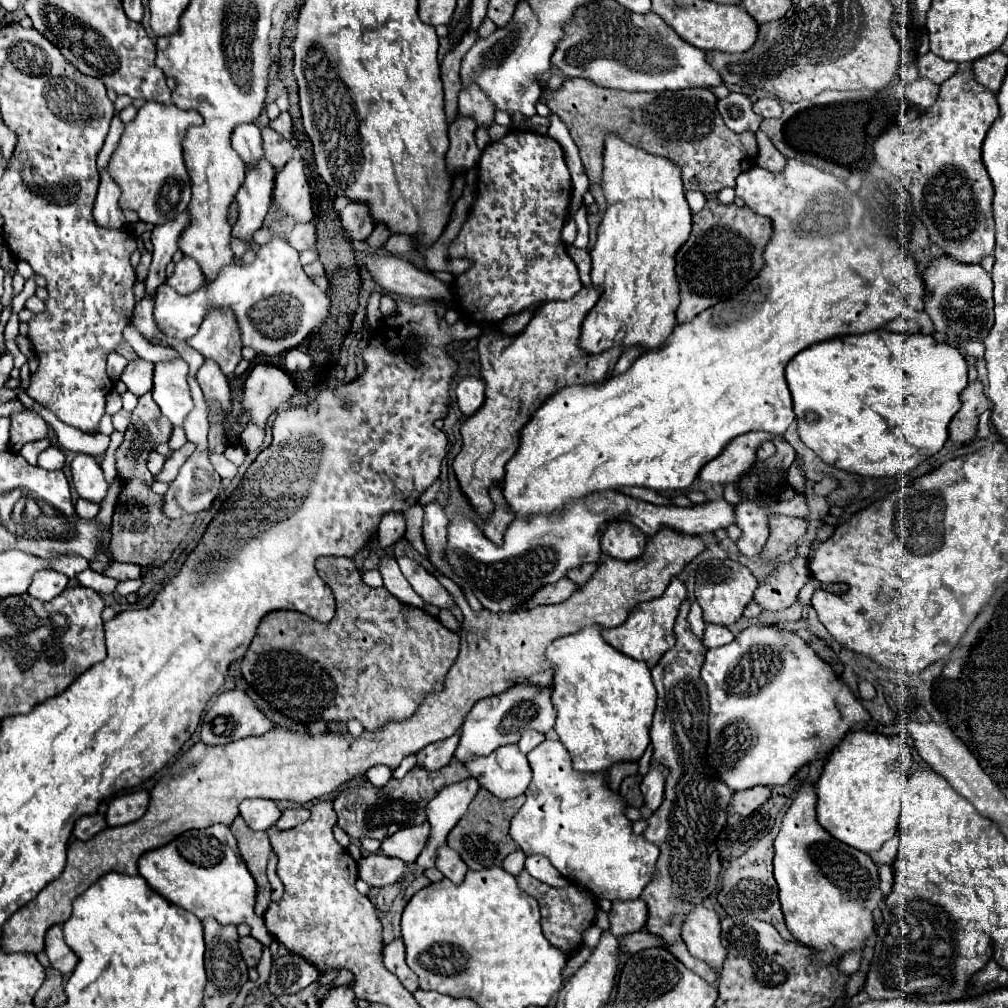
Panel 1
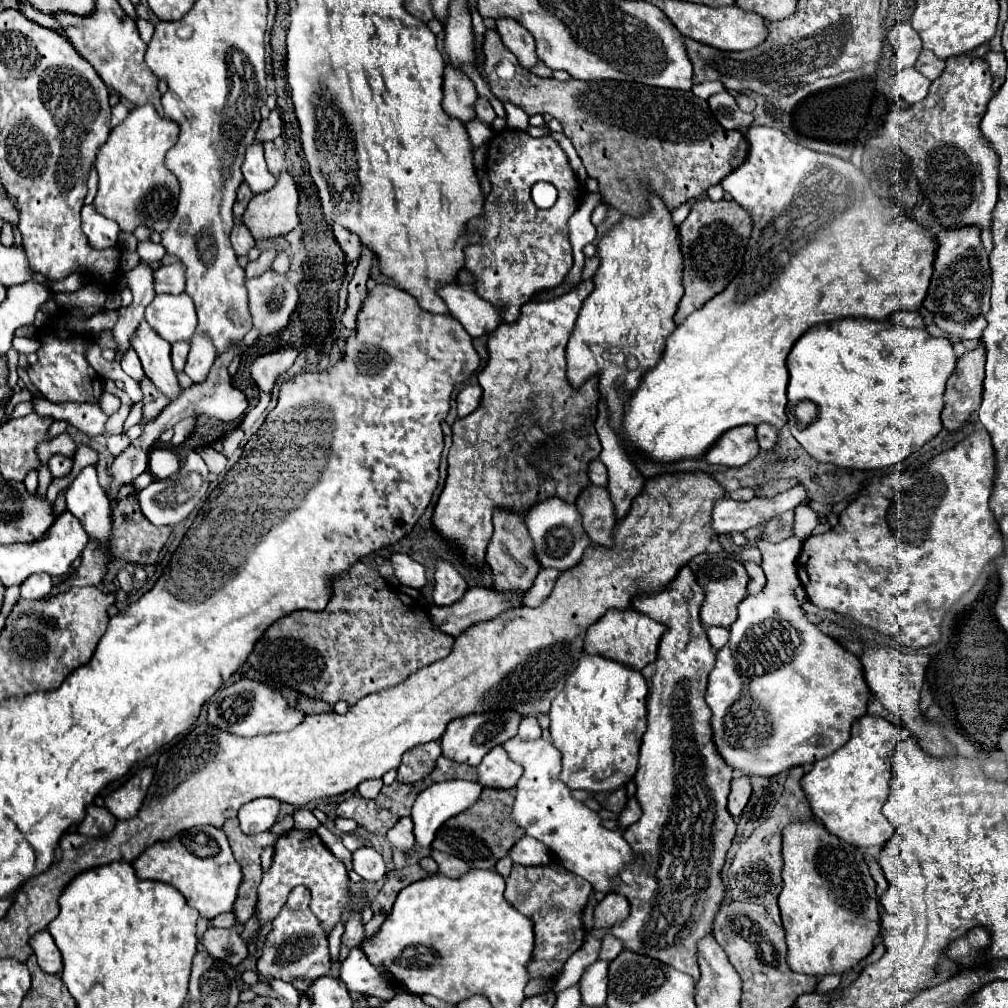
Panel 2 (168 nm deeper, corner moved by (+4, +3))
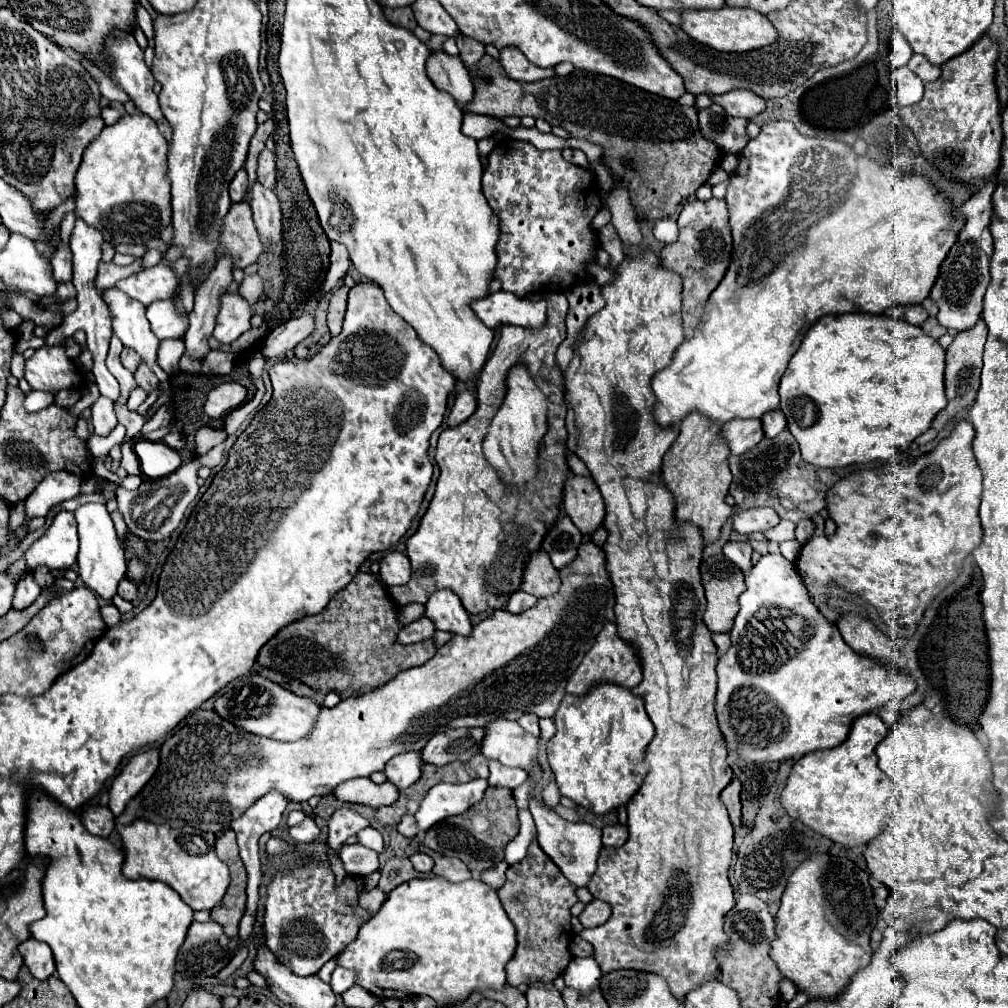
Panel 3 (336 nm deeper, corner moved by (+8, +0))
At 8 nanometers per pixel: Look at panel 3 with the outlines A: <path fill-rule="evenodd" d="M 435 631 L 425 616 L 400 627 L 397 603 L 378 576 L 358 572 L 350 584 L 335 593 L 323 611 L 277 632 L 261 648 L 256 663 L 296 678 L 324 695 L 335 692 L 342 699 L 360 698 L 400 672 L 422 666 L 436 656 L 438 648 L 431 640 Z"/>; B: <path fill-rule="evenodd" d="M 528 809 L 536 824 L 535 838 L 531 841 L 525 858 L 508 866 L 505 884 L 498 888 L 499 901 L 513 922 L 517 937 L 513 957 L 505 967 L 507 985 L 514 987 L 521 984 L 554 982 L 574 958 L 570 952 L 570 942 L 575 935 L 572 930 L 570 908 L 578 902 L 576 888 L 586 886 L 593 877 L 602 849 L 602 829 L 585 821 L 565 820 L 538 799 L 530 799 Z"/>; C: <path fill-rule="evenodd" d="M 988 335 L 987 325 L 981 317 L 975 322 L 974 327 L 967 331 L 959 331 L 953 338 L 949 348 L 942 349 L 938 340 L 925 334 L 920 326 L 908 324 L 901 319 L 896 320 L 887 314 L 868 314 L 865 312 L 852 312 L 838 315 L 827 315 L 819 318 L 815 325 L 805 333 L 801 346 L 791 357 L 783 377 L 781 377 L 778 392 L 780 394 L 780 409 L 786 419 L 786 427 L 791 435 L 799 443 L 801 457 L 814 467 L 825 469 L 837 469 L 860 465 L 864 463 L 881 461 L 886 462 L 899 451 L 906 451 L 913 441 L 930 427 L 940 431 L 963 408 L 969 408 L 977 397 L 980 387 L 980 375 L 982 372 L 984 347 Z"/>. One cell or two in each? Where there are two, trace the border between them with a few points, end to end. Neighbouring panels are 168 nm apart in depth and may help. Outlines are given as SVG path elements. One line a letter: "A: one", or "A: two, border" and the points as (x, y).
A: two, border (400, 627), (395, 636), (399, 643), (406, 644), (430, 639)
B: two, border (535, 838), (542, 851), (576, 887)
C: two, border (946, 350), (945, 367), (943, 370), (943, 387), (946, 403), (930, 421), (931, 426)

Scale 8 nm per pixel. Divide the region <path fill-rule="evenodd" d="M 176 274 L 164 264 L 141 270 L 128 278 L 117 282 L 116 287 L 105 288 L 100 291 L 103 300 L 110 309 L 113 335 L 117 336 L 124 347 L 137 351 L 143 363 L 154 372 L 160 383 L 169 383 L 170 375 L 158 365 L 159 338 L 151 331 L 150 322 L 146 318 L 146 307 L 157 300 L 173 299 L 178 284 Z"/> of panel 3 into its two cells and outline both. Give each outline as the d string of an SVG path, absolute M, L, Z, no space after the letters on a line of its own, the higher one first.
M164 264L141 270L117 282L118 290L148 307L157 300L173 299L178 284L176 274Z
M117 287L100 291L110 309L113 335L117 336L124 347L137 351L143 363L154 372L160 383L169 383L170 375L158 365L159 338L151 331L146 318L146 306L131 299Z

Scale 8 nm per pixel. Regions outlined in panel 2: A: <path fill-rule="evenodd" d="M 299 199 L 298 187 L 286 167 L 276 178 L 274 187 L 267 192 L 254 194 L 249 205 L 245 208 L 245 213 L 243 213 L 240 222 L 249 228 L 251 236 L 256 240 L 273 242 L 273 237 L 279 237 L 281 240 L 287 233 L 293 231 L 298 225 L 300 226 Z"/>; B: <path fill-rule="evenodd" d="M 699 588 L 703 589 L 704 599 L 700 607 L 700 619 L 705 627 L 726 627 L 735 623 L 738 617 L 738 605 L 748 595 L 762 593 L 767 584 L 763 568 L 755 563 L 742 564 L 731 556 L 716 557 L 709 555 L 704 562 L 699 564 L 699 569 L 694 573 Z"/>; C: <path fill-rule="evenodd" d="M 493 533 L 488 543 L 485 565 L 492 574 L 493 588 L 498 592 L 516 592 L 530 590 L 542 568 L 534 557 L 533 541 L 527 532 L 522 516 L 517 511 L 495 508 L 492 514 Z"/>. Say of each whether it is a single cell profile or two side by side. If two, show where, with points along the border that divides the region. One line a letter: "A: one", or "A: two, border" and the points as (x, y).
A: one
B: two, border (744, 564), (748, 576), (745, 589), (747, 595)
C: one

